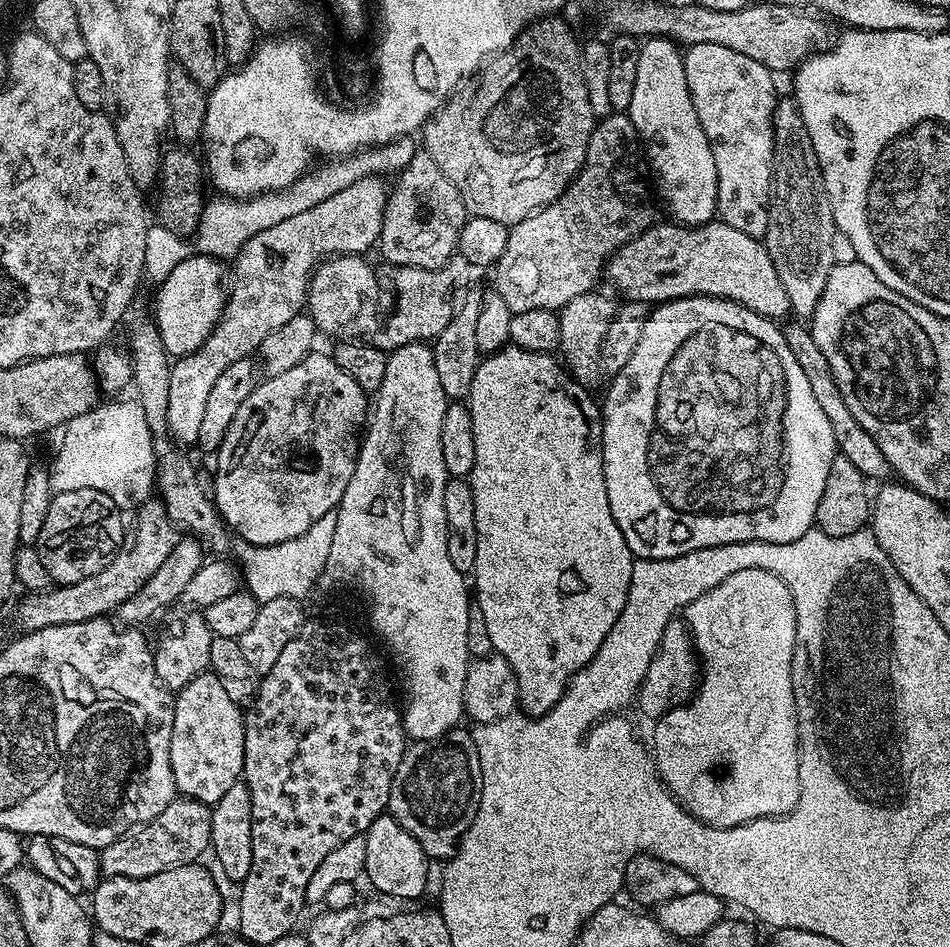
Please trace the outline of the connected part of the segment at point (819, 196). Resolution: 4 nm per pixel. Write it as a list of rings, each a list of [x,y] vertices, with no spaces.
[[[777,99],[776,109],[772,115],[772,194],[768,205],[768,229],[762,237],[762,243],[768,249],[774,262],[774,270],[778,272],[778,278],[786,290],[789,309],[804,316],[800,318],[811,318],[815,314],[822,292],[826,290],[826,282],[830,278],[830,270],[834,264],[832,243],[835,232],[836,223],[824,189],[818,154],[802,122],[802,114],[795,99]]]

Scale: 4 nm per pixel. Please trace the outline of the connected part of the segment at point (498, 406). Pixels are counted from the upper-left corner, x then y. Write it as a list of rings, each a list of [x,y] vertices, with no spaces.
[[[505,346],[498,352],[485,355],[476,366],[474,382],[470,386],[470,394],[466,401],[466,406],[470,410],[470,418],[474,422],[474,466],[472,467],[472,475],[470,477],[472,493],[474,494],[474,526],[478,534],[478,554],[476,555],[476,567],[474,569],[474,577],[476,576],[474,603],[482,610],[482,618],[486,618],[486,634],[490,638],[495,655],[506,658],[506,662],[512,667],[512,672],[515,674],[516,681],[518,682],[518,694],[520,695],[518,704],[522,709],[523,715],[529,718],[545,716],[562,698],[562,694],[567,690],[573,676],[581,672],[591,662],[594,654],[598,654],[598,650],[602,646],[606,634],[610,634],[614,622],[618,620],[618,614],[622,614],[622,606],[626,606],[626,594],[630,590],[630,574],[632,573],[632,565],[634,563],[630,546],[626,546],[626,538],[622,534],[622,530],[618,530],[618,522],[614,522],[614,514],[610,514],[610,498],[606,498],[606,478],[604,477],[604,459],[602,458],[602,426],[604,425],[604,421],[602,419],[601,405],[597,401],[596,404],[592,401],[592,396],[588,393],[591,391],[585,385],[573,380],[571,375],[559,363],[556,365],[552,359],[551,355],[543,356],[537,352],[527,352],[515,346]]]

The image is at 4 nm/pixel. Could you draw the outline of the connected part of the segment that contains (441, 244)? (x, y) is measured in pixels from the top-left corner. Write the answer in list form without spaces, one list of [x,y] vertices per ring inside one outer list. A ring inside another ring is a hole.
[[[425,148],[418,150],[407,162],[388,197],[378,244],[393,267],[412,265],[438,269],[455,255],[468,211],[460,191],[442,174],[433,156]]]

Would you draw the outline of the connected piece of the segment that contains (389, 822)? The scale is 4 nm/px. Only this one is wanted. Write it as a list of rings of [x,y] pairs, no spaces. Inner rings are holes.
[[[390,814],[379,816],[363,835],[366,842],[364,876],[380,892],[400,900],[416,900],[428,884],[430,858],[413,836]]]

